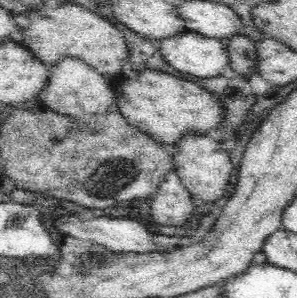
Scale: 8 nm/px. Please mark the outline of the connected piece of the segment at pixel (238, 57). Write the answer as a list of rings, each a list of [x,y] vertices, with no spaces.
[[[237,34],[225,40],[225,48],[229,54],[230,67],[237,75],[248,79],[253,74],[258,74],[258,61],[256,44],[247,35]]]

